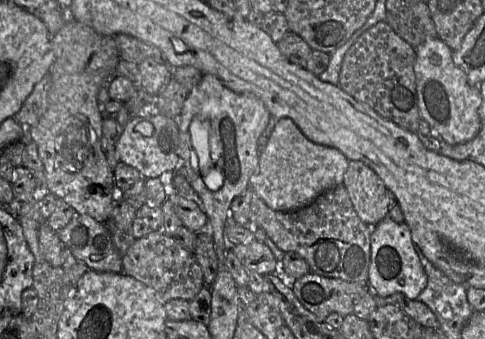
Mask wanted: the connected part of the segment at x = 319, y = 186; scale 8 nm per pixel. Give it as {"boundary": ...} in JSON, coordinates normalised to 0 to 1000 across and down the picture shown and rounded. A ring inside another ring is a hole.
{"boundary":[[[573,348],[551,428],[534,451],[534,490],[515,525],[520,558],[563,619],[616,617],[670,563],[705,543],[720,469],[697,440],[649,422],[598,348]]]}

